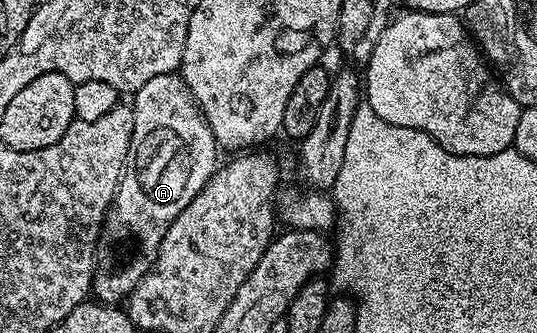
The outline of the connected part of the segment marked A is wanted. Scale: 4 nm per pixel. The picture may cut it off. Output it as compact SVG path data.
M180 74L151 77L151 81L147 81L147 85L140 87L132 96L131 106L131 149L125 162L125 170L121 172L121 183L113 195L113 203L101 223L93 265L91 295L96 302L106 305L117 305L128 300L135 285L139 285L139 281L143 281L145 274L153 268L163 237L175 217L179 217L179 213L183 213L183 209L187 209L187 205L195 201L197 194L205 188L219 166L219 148L215 137Z

